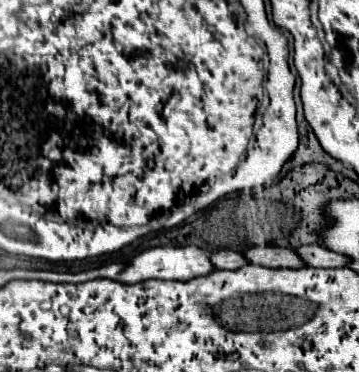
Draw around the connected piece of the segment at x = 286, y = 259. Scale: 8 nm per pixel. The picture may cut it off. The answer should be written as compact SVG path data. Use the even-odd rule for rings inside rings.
M253 247L245 253L249 263L261 265L261 267L287 267L287 269L299 269L307 267L305 261L295 253L295 249L289 247Z

